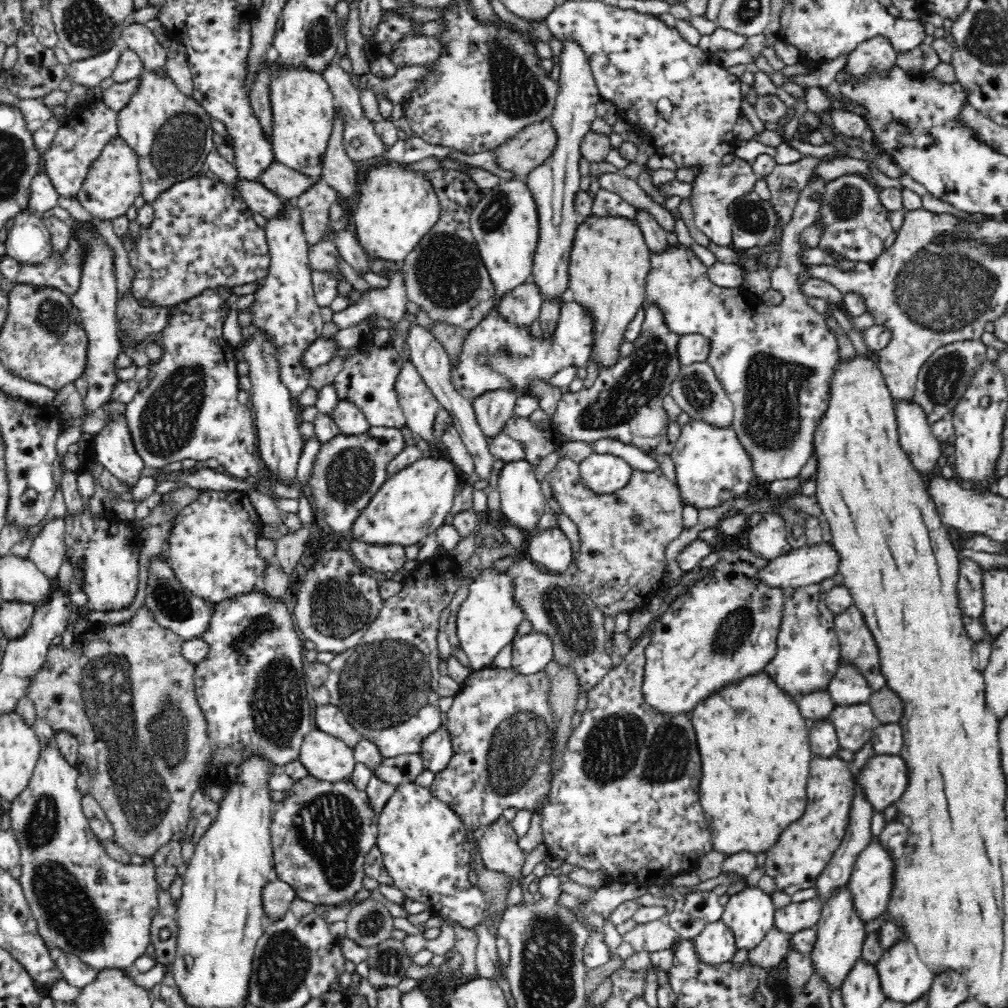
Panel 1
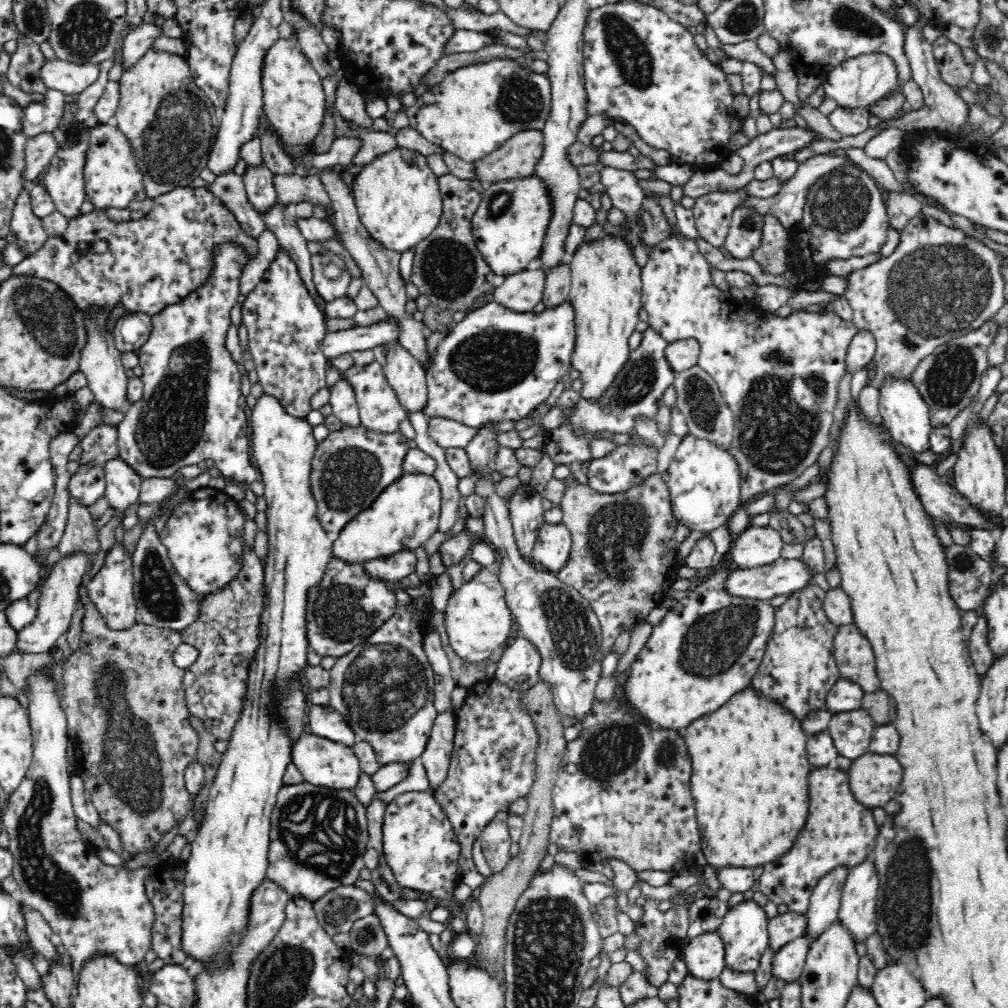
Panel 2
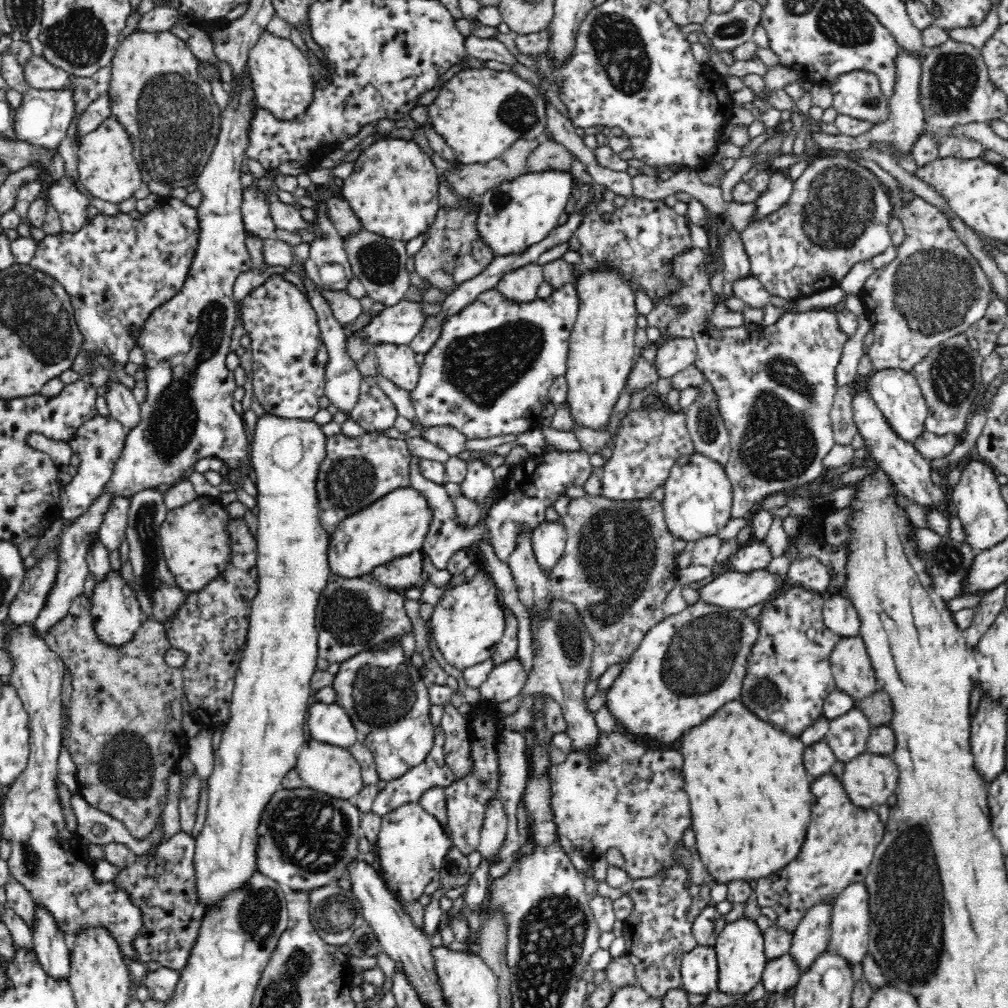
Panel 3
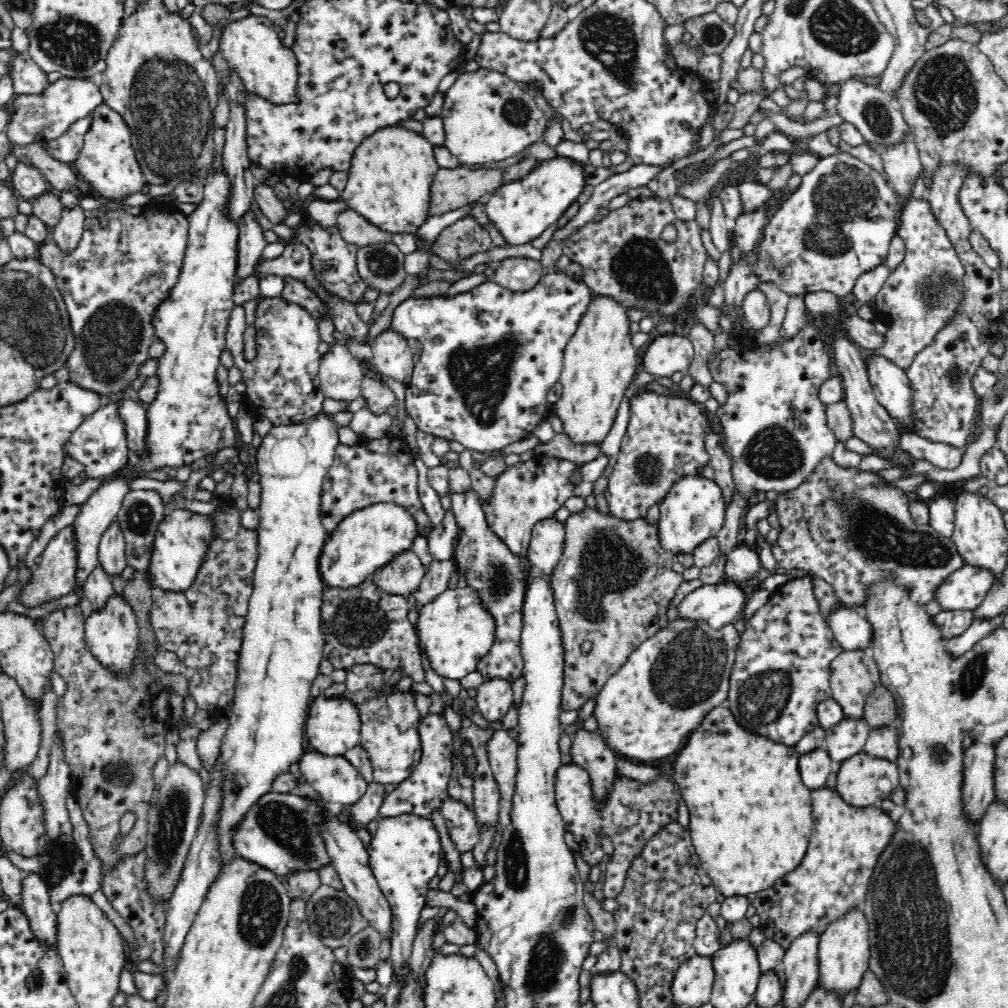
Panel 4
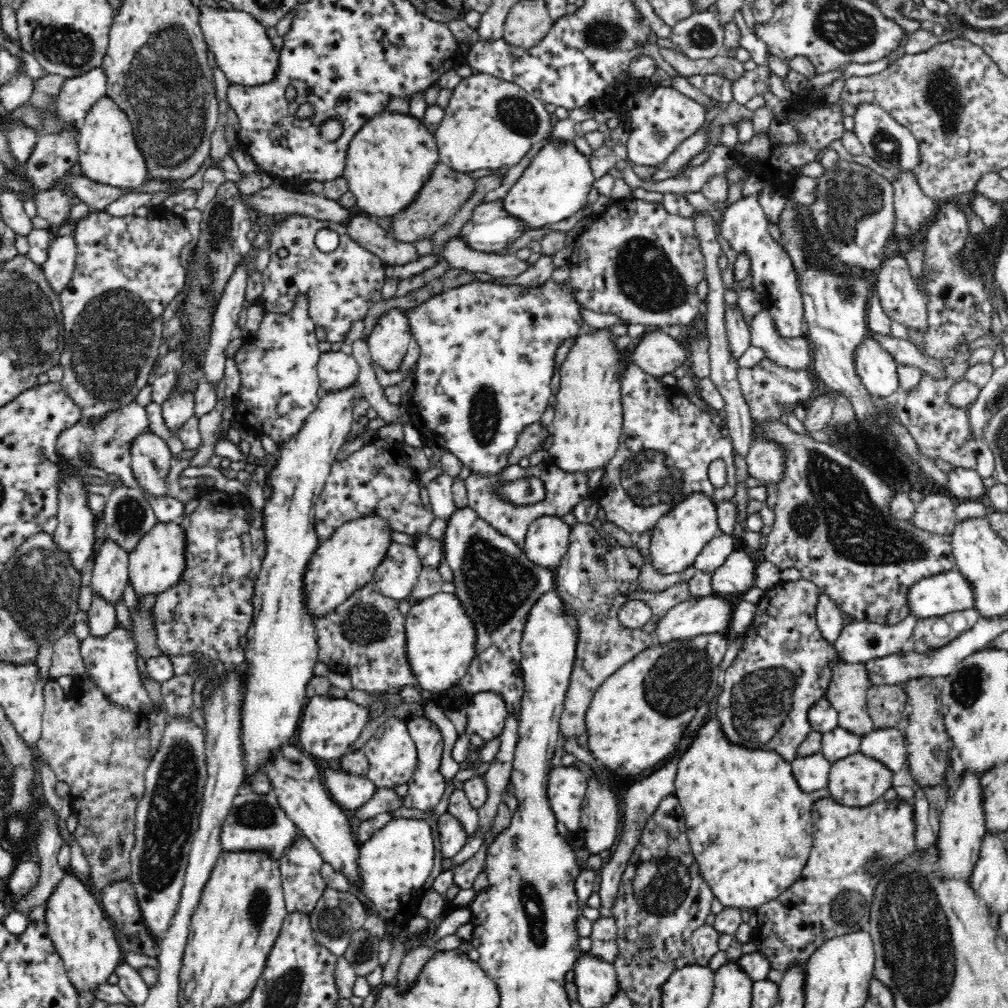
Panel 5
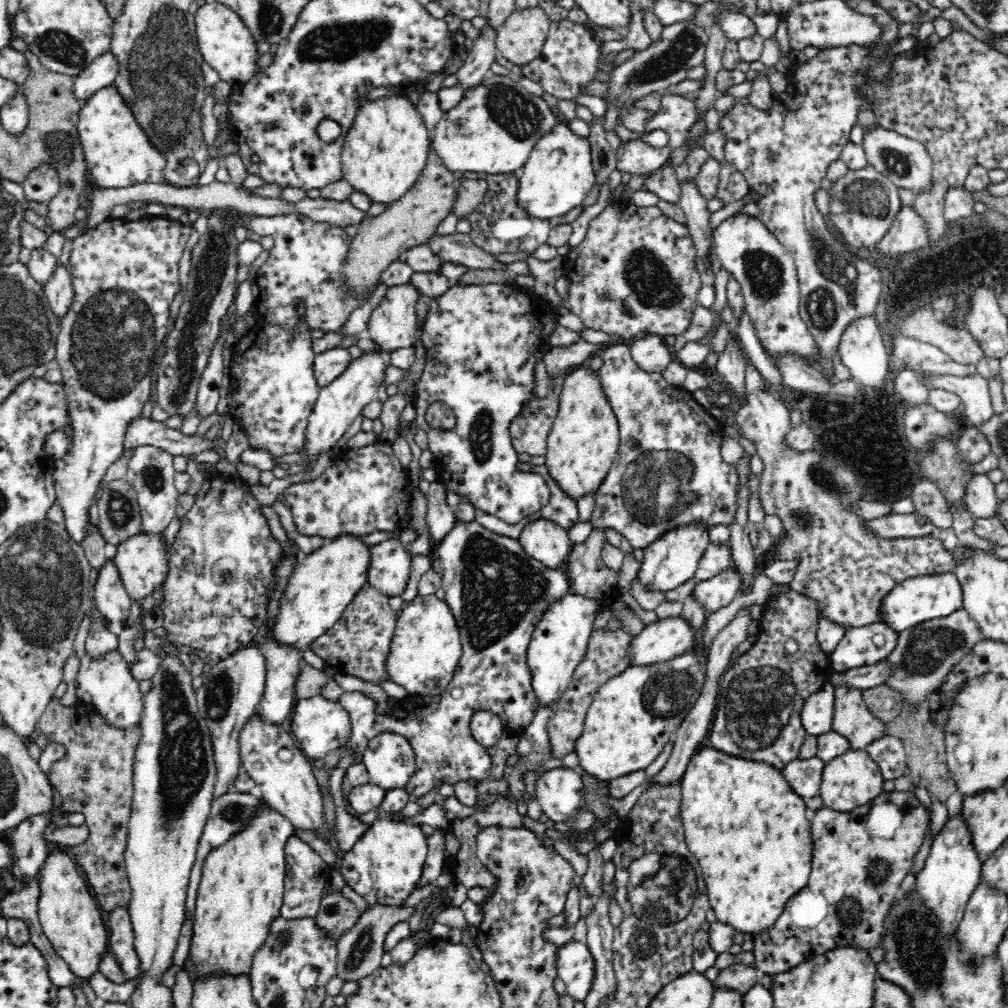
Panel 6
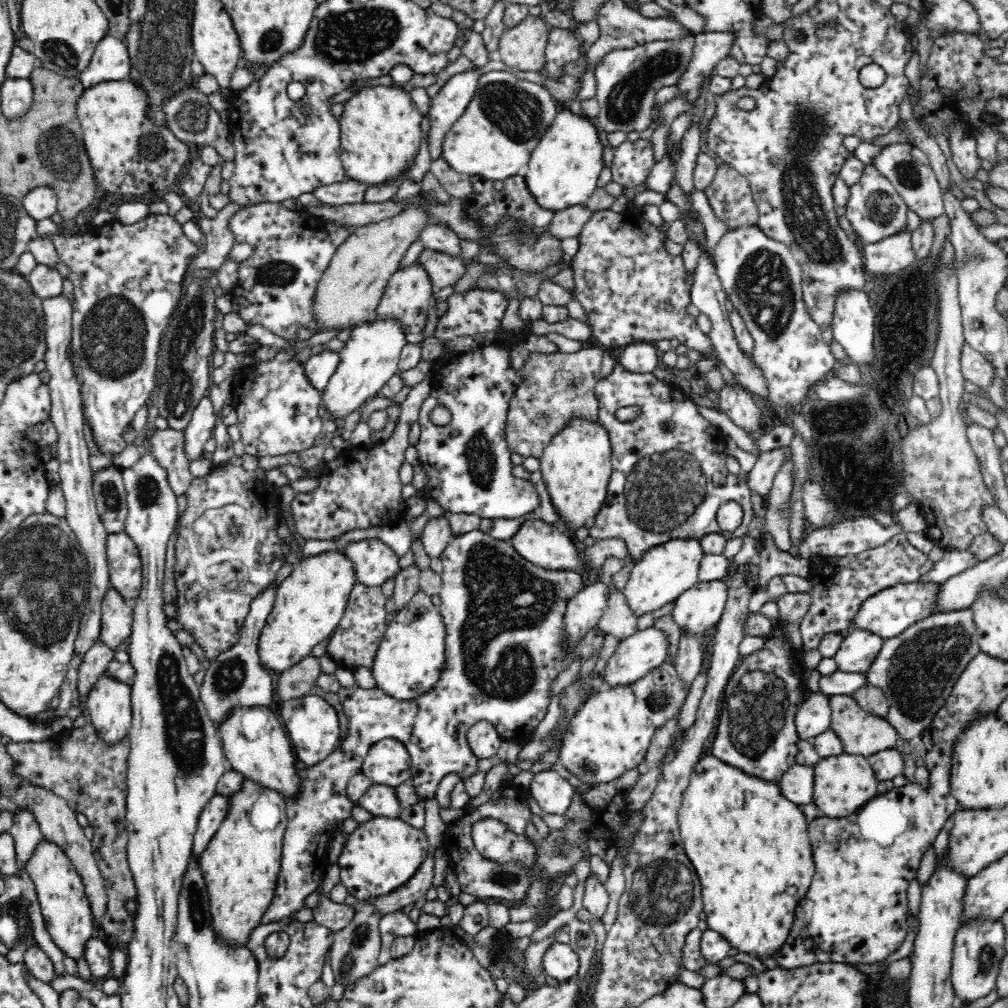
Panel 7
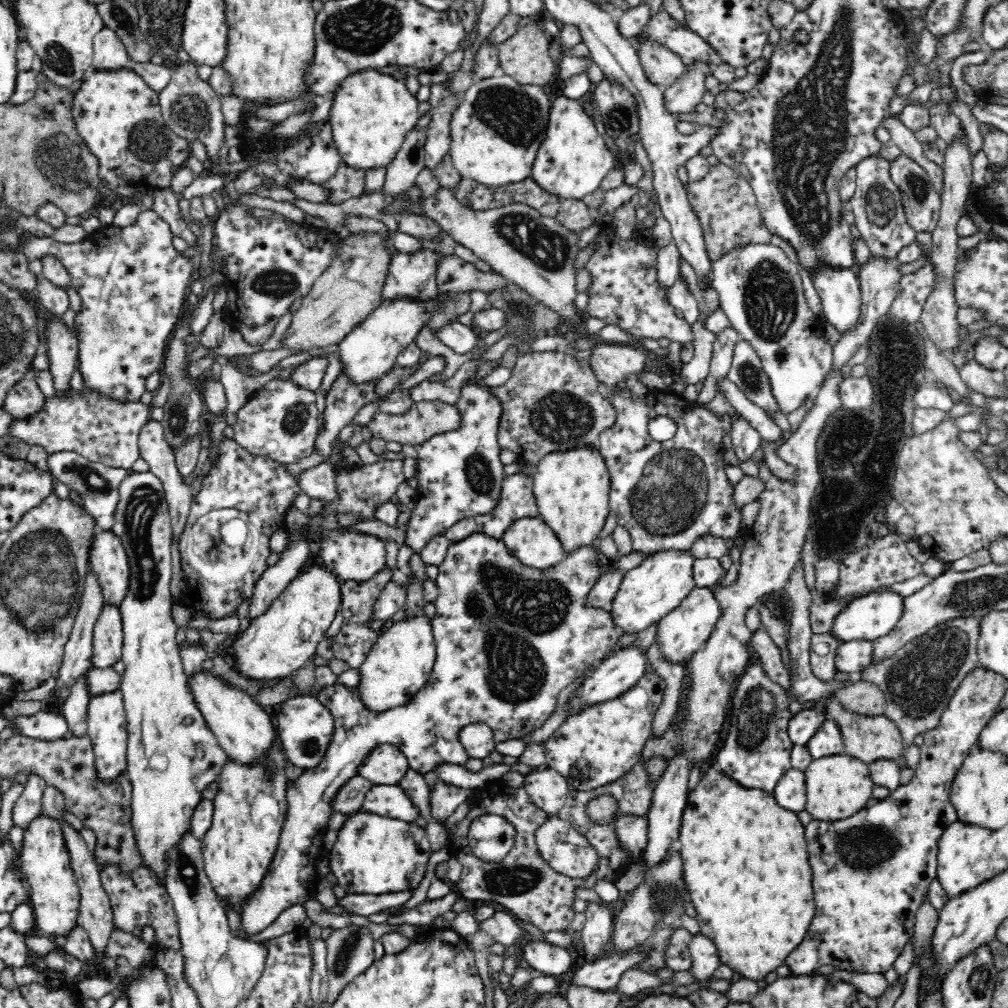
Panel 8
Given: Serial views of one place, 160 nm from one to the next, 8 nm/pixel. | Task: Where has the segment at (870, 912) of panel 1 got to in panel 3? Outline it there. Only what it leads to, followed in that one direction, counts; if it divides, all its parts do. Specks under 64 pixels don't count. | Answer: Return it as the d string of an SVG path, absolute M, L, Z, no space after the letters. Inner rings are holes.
M866 881L852 882L840 891L840 894L835 898L832 910L831 936L827 948L842 953L852 966L860 964L868 951L871 928L869 896Z

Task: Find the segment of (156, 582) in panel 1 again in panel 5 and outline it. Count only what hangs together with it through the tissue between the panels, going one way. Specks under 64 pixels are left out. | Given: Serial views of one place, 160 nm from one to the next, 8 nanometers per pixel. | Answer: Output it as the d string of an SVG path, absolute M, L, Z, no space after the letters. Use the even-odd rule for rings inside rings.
M134 487L114 489L103 512L108 525L106 539L115 540L129 553L136 550L141 539L159 522L144 493Z

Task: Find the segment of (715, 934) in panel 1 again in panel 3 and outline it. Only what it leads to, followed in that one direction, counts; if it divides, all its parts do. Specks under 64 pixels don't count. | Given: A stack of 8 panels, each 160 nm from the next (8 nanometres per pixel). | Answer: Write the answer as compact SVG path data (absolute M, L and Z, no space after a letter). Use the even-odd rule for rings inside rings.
M697 944L681 960L682 986L687 994L710 994L717 990L718 957L715 945Z

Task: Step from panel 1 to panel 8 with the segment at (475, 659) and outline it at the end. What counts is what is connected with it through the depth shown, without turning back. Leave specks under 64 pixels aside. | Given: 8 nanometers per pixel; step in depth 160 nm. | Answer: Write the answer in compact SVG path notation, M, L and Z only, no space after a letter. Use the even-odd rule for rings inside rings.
M411 572L408 575L404 618L392 623L392 626L377 638L375 646L360 665L360 694L370 709L381 711L405 705L430 680L436 662L436 641L430 623L431 618L424 615L427 602L422 590L423 583L420 583L418 577Z

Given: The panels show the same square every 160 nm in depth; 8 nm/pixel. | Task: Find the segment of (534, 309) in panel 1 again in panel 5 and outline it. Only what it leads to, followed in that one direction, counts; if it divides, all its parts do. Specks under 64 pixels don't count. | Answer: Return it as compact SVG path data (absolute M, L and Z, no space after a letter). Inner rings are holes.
M459 238L448 242L442 250L442 259L448 260L453 268L462 268L472 274L486 273L497 278L516 278L528 271L530 264L515 254L502 255L471 250Z

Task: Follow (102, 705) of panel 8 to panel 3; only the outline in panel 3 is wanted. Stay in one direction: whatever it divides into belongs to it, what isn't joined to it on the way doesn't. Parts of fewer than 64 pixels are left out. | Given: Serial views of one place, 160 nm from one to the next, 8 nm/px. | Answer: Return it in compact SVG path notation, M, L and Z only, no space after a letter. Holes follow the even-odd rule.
M110 569L103 576L103 579L96 582L91 605L96 633L106 643L114 645L124 644L134 636L136 629L140 628L144 621L143 612L138 599L135 597L135 592L130 588L128 580L122 576L122 572L118 570Z

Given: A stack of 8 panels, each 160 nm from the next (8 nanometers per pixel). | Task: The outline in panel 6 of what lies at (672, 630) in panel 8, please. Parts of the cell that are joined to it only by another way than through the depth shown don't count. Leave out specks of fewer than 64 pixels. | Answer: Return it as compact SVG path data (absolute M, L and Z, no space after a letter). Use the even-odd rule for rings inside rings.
M732 564L722 569L720 574L698 582L693 590L696 597L704 603L706 612L712 614L732 602L737 594L742 593L742 586L744 586L744 577L738 571L738 567Z

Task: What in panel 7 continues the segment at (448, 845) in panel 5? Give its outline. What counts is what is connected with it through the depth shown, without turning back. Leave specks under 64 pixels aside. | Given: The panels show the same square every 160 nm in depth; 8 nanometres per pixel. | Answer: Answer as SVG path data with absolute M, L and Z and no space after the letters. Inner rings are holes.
M430 849L426 853L426 858L422 861L420 868L418 868L418 872L411 880L408 880L407 883L396 891L390 892L388 896L372 898L368 902L374 903L384 914L398 910L400 907L408 906L412 902L423 902L427 900L426 892L432 888L432 880L434 878L434 849Z

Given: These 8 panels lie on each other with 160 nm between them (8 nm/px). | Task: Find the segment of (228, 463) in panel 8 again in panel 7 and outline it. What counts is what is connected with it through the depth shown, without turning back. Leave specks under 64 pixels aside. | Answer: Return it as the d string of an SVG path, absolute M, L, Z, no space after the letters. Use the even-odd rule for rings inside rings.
M242 454L234 456L226 466L217 466L205 477L195 478L186 492L187 507L181 518L178 541L176 542L176 564L172 568L178 595L173 601L176 606L175 621L182 626L194 642L204 651L204 656L214 662L222 652L232 648L239 640L239 632L248 616L256 596L277 578L278 570L286 567L286 552L276 533L281 522L277 488L266 481L265 470L258 467L258 457ZM228 504L242 507L240 518L226 518L224 508Z

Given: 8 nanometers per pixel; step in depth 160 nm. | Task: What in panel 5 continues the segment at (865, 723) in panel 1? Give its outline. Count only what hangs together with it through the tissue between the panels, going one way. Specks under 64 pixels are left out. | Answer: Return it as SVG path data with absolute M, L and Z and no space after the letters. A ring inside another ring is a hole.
M838 725L825 732L822 740L822 755L830 762L847 758L859 752L863 736Z

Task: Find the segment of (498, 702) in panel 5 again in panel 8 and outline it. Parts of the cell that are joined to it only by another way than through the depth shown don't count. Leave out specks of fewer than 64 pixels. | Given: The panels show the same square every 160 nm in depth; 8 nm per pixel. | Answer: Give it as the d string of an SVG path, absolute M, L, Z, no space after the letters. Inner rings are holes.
M474 723L460 730L459 740L470 759L485 759L496 749L497 741L492 727L484 723Z

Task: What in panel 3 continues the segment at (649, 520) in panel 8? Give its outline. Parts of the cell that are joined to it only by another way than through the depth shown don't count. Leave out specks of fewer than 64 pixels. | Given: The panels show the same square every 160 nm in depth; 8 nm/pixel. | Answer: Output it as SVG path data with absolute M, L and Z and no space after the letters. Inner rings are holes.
M665 408L629 412L621 421L612 455L602 467L602 496L616 500L648 497L658 486L664 485L670 467L682 453L696 451L686 428L686 415L668 412Z

